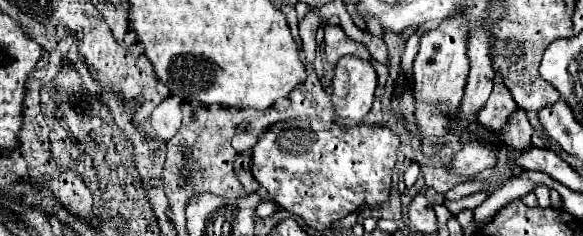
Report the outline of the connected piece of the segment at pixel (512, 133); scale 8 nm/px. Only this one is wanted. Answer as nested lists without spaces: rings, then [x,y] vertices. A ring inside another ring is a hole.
[[[517,108],[509,114],[509,122],[505,124],[505,128],[501,130],[503,138],[509,140],[509,144],[513,146],[521,146],[523,150],[531,146],[531,134],[533,134],[533,128],[527,120],[527,114],[525,110]]]

